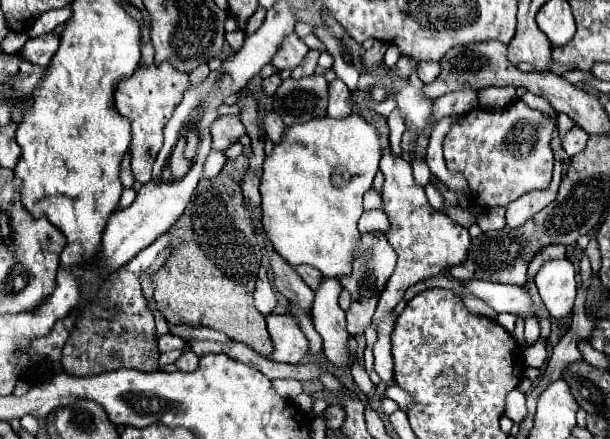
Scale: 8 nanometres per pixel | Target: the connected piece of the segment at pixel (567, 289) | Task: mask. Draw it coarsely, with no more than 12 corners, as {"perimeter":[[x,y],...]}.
{"perimeter":[[549,261],[535,277],[553,319],[569,317],[575,301],[575,267]]}

